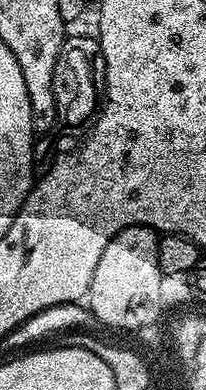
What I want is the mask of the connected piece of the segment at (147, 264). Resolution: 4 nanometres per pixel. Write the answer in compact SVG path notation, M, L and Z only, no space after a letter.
M132 226L120 232L103 248L95 276L91 276L87 306L98 323L113 330L144 331L163 314L160 280L163 277L157 259L158 231L150 226Z

